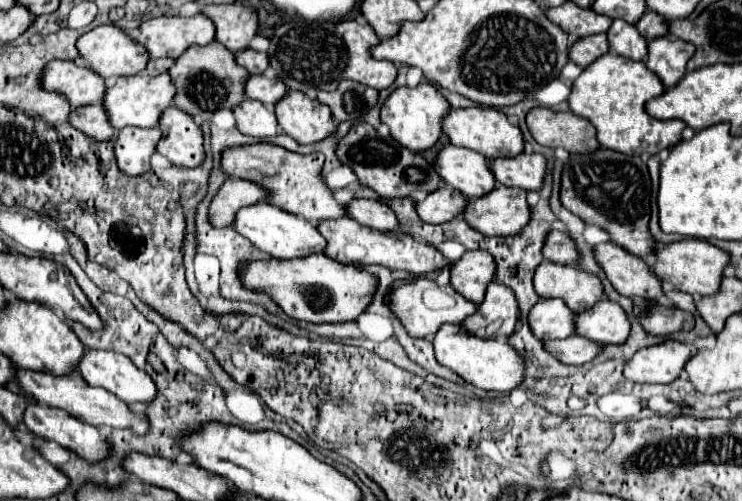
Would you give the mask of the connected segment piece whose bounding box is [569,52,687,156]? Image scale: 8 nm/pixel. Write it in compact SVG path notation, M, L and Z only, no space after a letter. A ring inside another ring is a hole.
M607 52L589 68L585 68L573 82L569 108L595 124L597 140L603 148L611 148L629 156L643 156L643 152L653 156L665 148L675 146L687 126L681 120L657 120L647 114L645 102L661 96L663 92L663 82L645 66L645 62L635 62L621 58L615 52Z

